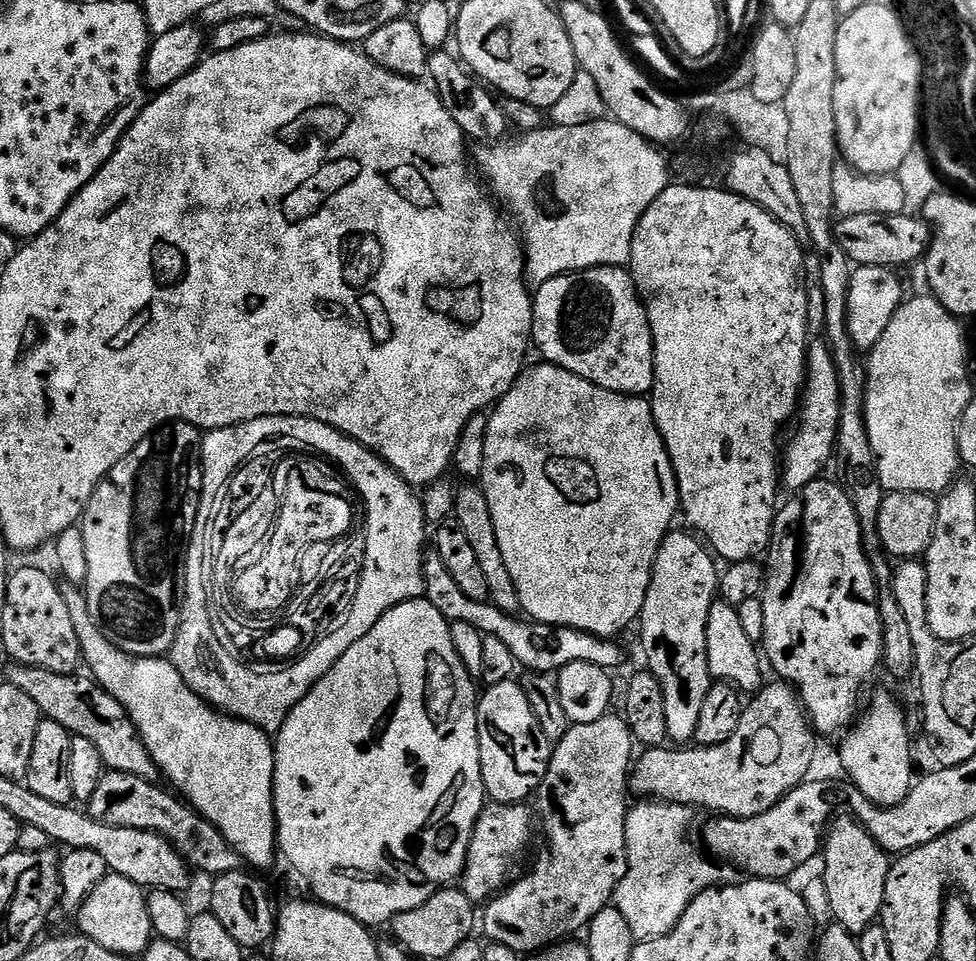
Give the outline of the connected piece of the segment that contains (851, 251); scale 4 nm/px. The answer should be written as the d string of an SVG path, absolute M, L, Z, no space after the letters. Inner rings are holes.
M893 212L890 216L882 214L858 214L857 216L845 216L836 224L836 237L842 246L842 250L852 259L853 265L859 266L882 266L900 270L903 264L912 264L923 261L929 244L932 243L932 230L928 226L927 220L919 215L908 216L904 212Z

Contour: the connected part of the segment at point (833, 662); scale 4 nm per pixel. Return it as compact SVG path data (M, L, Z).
M821 478L810 482L805 488L799 489L798 494L788 505L781 507L776 514L776 522L772 526L772 543L766 553L766 575L764 578L764 591L762 599L762 614L766 614L766 630L762 641L763 651L766 653L766 660L772 663L772 668L777 672L781 681L792 685L796 690L796 695L800 697L808 719L815 731L821 737L832 736L843 733L857 719L856 703L860 700L860 687L868 680L868 672L872 672L882 664L884 655L884 623L880 617L879 603L863 600L860 597L860 588L868 587L875 589L877 582L872 576L872 564L868 561L868 553L864 551L864 535L860 529L860 519L858 514L854 514L854 506L850 498L840 487L835 479L827 480Z

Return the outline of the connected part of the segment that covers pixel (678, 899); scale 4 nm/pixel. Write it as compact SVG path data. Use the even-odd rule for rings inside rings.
M657 800L638 803L629 809L626 818L628 872L619 886L625 900L617 899L614 904L626 922L630 922L632 937L637 942L670 934L670 930L678 926L682 914L686 914L686 906L690 906L698 894L707 888L719 888L733 879L731 867L721 867L715 859L709 858L687 840L694 816L687 805Z

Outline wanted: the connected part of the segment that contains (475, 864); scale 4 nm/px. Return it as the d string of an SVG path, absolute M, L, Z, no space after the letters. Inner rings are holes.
M489 803L484 807L474 826L470 850L462 873L462 887L473 904L483 905L513 879L512 871L515 870L516 863L523 858L524 851L532 840L532 824L534 828L534 812L527 803Z

